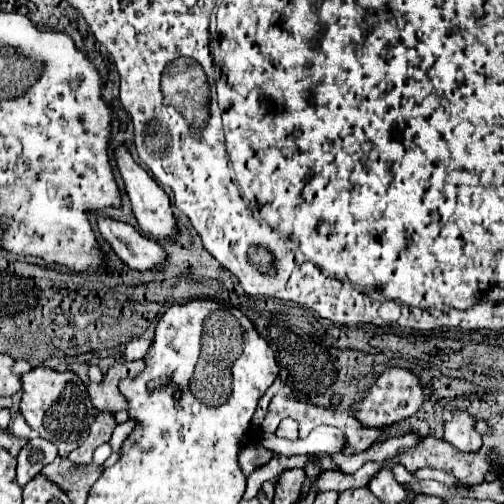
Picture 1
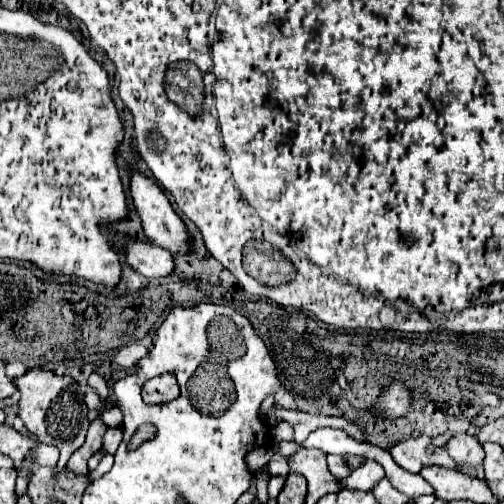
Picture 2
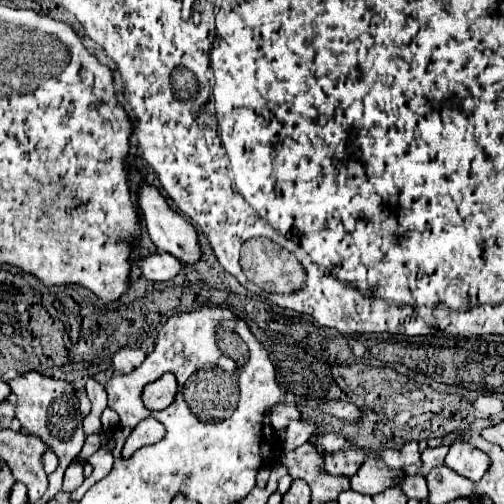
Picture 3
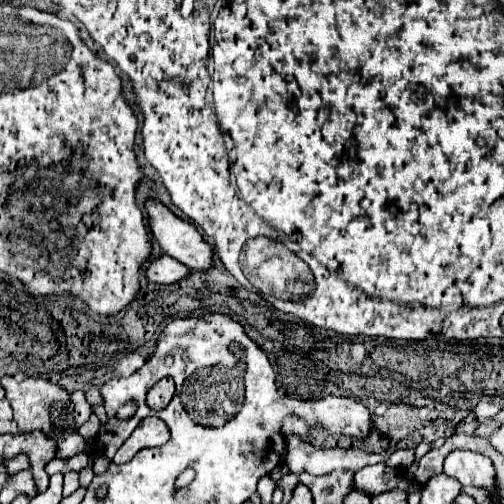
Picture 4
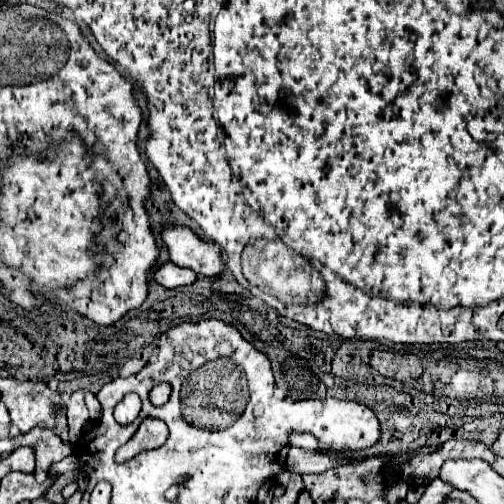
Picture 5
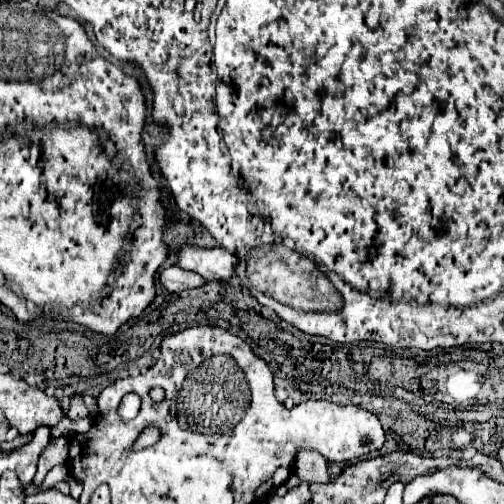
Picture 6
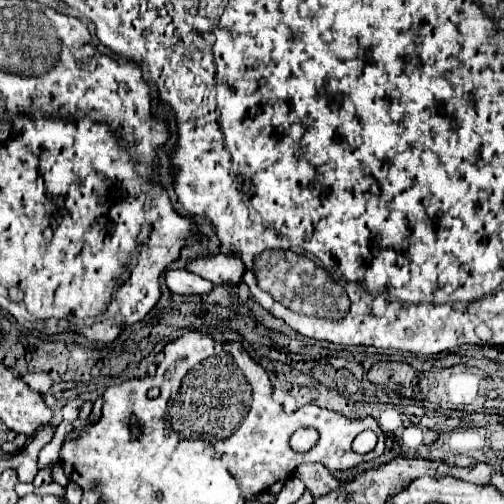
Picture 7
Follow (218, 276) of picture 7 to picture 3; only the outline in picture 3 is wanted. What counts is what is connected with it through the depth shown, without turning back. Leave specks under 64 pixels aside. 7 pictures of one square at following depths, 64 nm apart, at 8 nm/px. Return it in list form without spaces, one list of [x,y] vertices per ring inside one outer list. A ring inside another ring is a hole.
[[[142,184],[140,186],[140,192],[138,192],[138,204],[140,204],[140,210],[142,210],[142,216],[144,216],[144,222],[146,222],[146,228],[148,228],[148,234],[152,238],[152,242],[156,244],[156,248],[160,252],[168,252],[172,254],[174,258],[182,260],[182,264],[196,264],[200,262],[202,258],[202,248],[200,248],[200,242],[198,242],[198,232],[196,228],[184,220],[178,212],[174,212],[166,198],[152,186],[148,184]]]

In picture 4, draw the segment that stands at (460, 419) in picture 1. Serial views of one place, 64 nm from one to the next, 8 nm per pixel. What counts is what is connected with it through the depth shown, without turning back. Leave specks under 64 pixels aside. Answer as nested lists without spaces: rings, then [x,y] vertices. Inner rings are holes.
[[[456,450],[448,454],[444,460],[444,474],[456,478],[462,486],[476,486],[488,492],[498,490],[492,460],[470,450]]]

